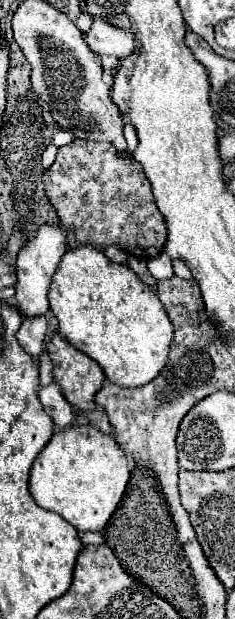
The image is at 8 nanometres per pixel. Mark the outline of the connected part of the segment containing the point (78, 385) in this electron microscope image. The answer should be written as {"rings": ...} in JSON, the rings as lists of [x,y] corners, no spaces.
{"rings":[[[54,334],[46,344],[46,352],[54,364],[54,380],[62,386],[66,400],[80,410],[94,408],[94,394],[100,390],[104,372],[78,348],[66,342],[60,334]]]}

